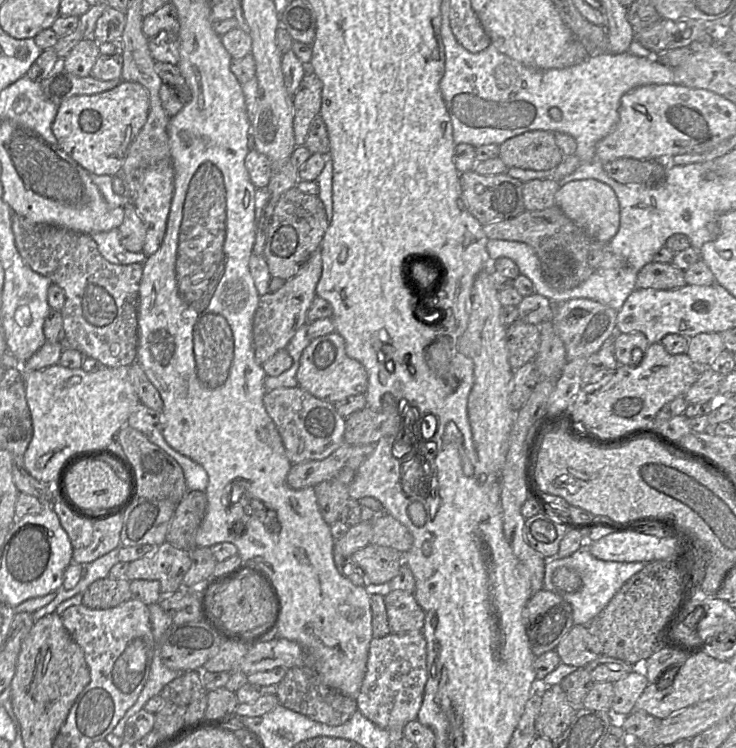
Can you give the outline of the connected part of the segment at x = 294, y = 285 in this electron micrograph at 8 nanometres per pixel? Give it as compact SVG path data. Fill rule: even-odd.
M321 245L302 266L299 272L287 280L276 292L260 296L253 320L255 361L262 365L276 352L286 348L295 333L307 322L307 312L316 297L316 286L322 274Z

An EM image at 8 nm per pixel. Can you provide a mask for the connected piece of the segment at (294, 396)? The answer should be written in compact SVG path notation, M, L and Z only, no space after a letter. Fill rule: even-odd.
M298 386L269 390L264 395L263 402L281 436L287 458L292 465L323 460L344 442L346 418L337 413L334 404L316 398Z

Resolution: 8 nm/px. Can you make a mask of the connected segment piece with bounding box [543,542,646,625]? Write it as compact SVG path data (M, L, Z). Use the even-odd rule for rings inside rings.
M589 543L565 558L546 559L543 589L562 596L572 607L574 625L589 625L594 618L608 605L621 587L636 573L641 571L646 563L605 561L594 557L589 550ZM568 567L575 569L582 577L583 585L580 590L566 593L557 588L552 577L556 569Z

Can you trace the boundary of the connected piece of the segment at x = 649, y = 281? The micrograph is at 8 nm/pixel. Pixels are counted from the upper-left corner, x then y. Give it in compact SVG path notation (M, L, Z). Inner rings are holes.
M652 261L641 268L636 289L672 290L686 285L685 273L671 263Z

